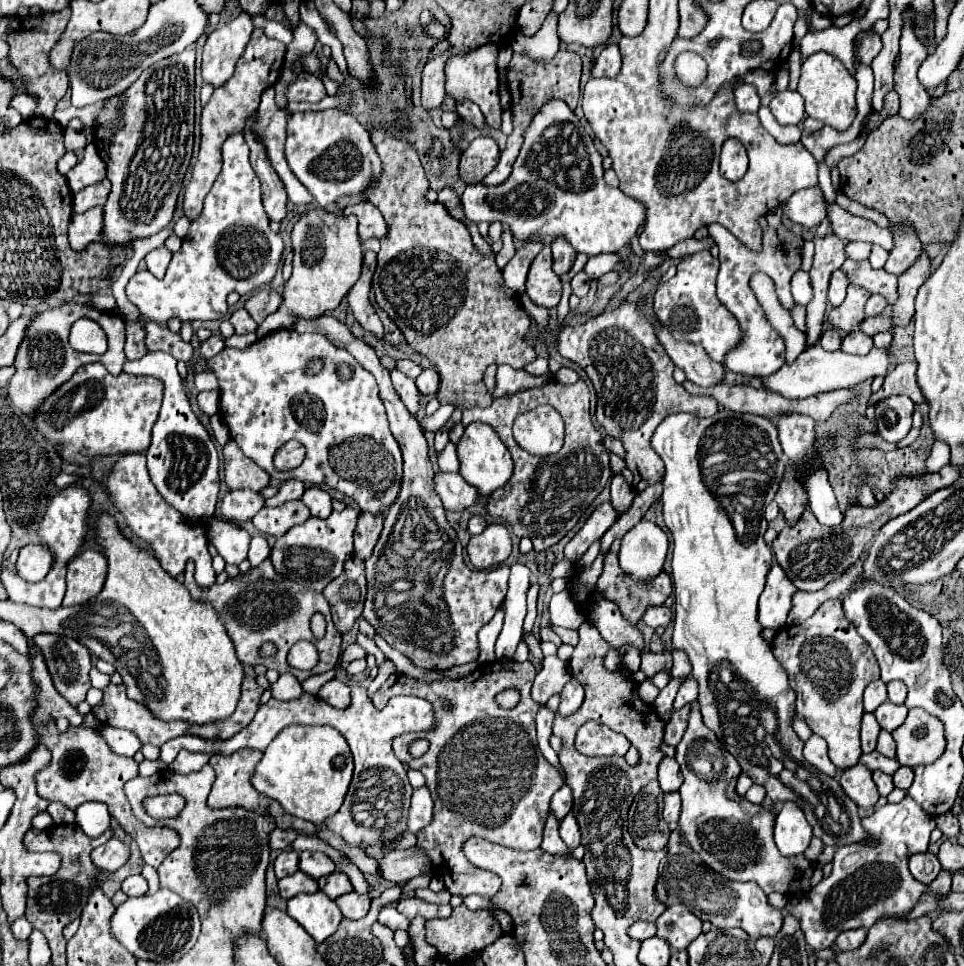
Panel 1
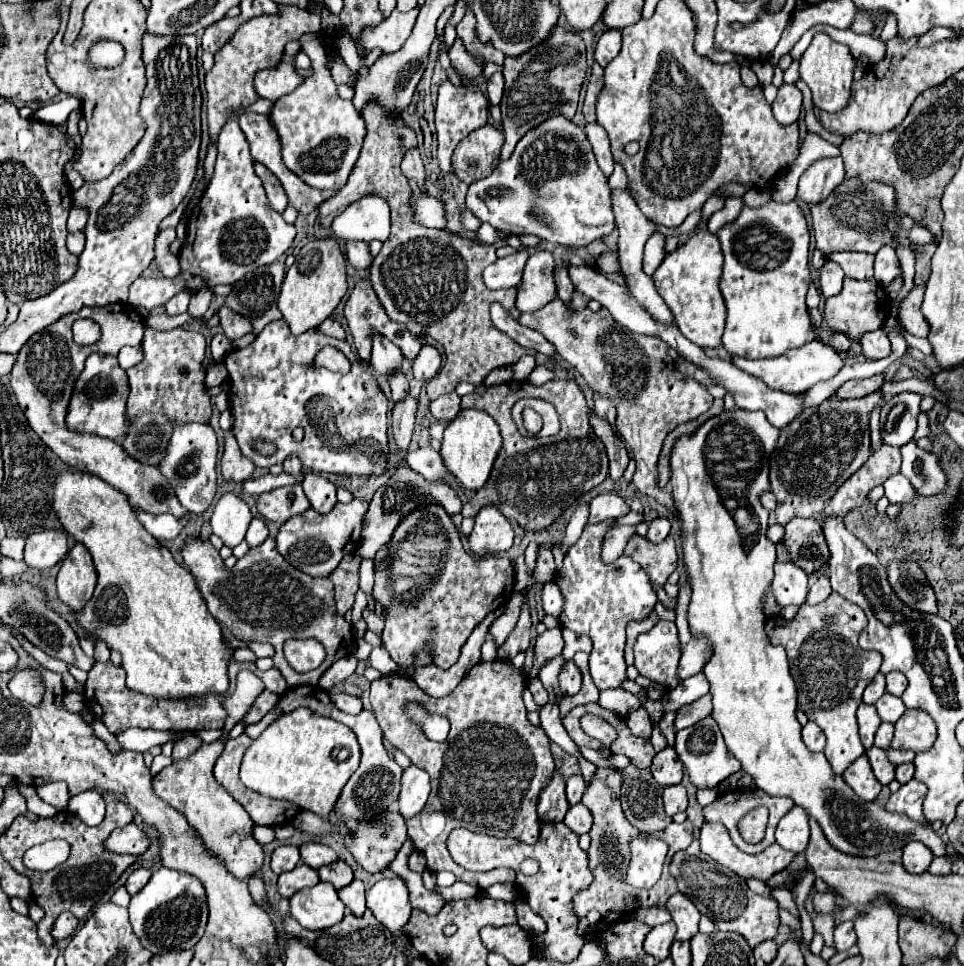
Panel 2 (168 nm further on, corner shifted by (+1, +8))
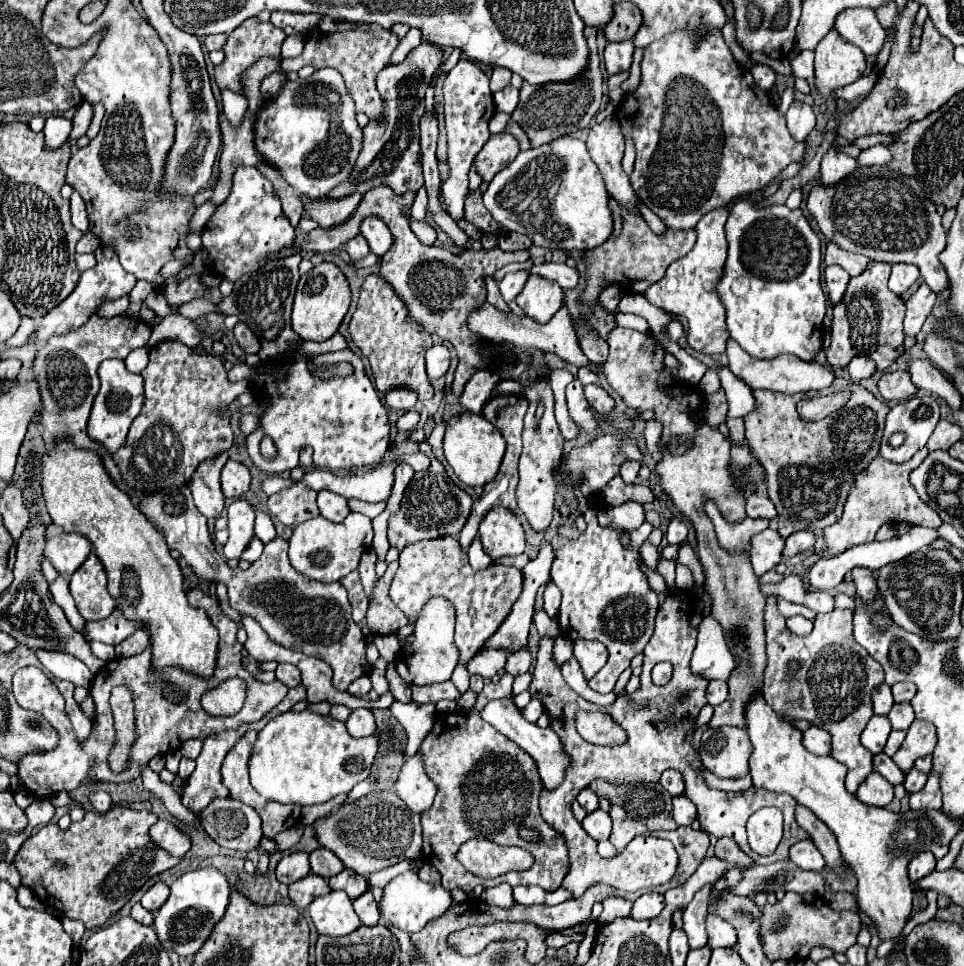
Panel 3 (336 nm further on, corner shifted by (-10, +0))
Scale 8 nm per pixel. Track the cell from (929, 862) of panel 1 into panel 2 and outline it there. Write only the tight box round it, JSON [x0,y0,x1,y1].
[903,841,933,873]

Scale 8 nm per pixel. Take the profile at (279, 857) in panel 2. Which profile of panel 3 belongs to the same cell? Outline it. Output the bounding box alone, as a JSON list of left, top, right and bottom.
[276,853,310,885]

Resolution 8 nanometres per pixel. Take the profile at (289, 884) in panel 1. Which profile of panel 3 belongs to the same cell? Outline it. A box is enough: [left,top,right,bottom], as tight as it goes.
[290,873,330,909]

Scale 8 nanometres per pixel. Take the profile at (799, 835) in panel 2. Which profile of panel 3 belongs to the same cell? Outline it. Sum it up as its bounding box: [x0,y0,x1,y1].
[790,839,826,871]

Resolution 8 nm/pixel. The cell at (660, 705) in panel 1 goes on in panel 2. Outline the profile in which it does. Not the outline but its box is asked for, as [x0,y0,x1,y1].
[677,641,709,681]

